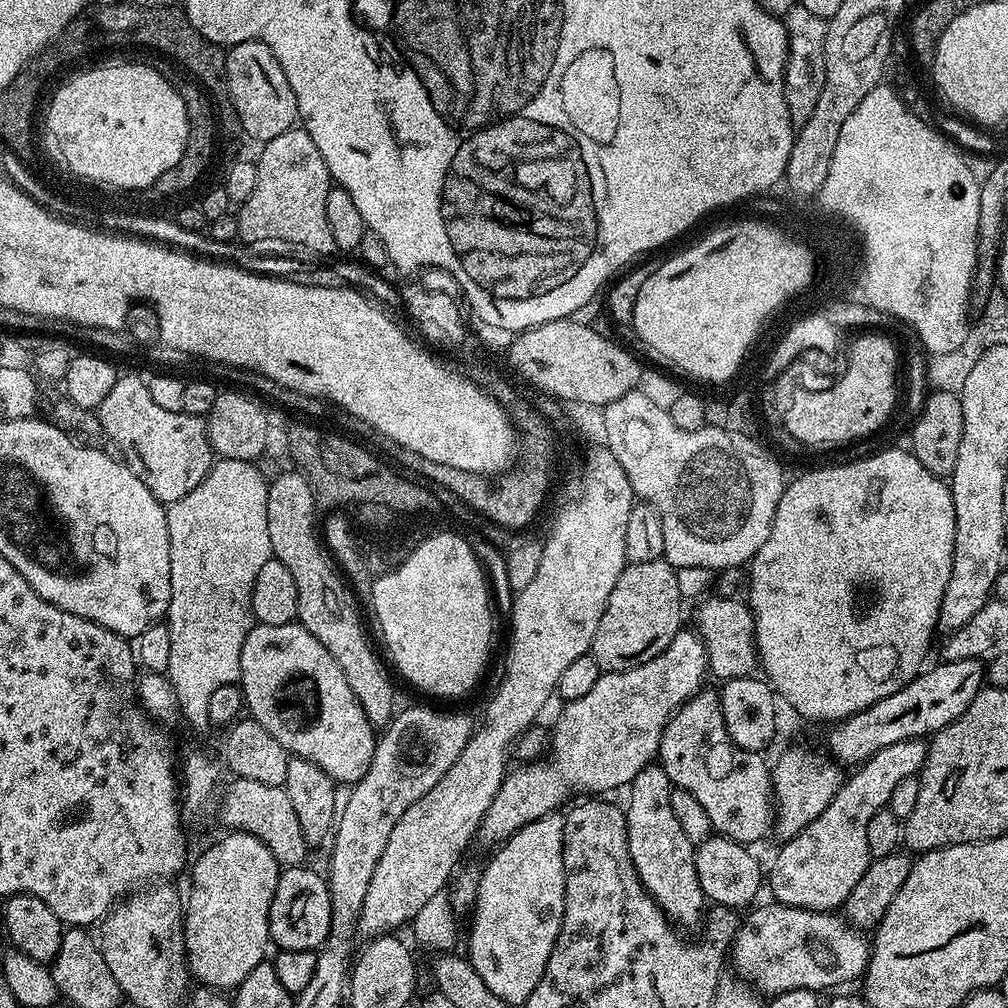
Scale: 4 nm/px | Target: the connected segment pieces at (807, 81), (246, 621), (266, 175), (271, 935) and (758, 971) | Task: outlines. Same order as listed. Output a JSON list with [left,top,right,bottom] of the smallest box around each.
[[784,4,827,128],[166,459,273,729],[236,126,337,256],[268,867,332,950],[730,903,870,998]]

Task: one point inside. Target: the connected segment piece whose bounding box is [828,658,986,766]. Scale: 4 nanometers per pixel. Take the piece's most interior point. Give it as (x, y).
(929, 703)

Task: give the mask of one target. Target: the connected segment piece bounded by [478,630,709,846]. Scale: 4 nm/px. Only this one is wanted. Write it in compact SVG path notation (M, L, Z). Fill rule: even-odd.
M682 630L658 658L625 672L600 675L590 694L563 705L564 713L550 732L552 756L533 759L524 764L525 768L513 767L505 775L490 810L482 818L478 840L499 846L522 826L557 811L560 803L575 792L608 794L604 792L631 785L632 779L657 759L668 720L684 701L701 691L700 683L708 671L704 643L695 631Z

